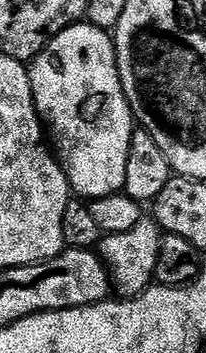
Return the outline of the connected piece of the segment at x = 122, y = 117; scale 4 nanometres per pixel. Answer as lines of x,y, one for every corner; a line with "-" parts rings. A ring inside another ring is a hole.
83,20
54,37
29,63
28,69
38,116
52,143
52,153
70,182
71,191
82,200
119,193
124,184
124,172
128,168
128,152
136,123
118,75
113,37

